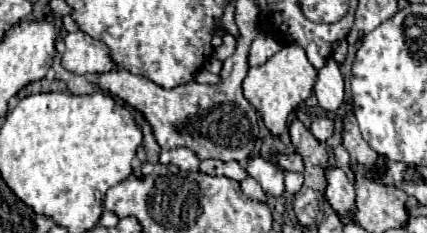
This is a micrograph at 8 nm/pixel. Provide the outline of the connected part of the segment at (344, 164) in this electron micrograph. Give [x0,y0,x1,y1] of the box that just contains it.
[333,144,354,183]

